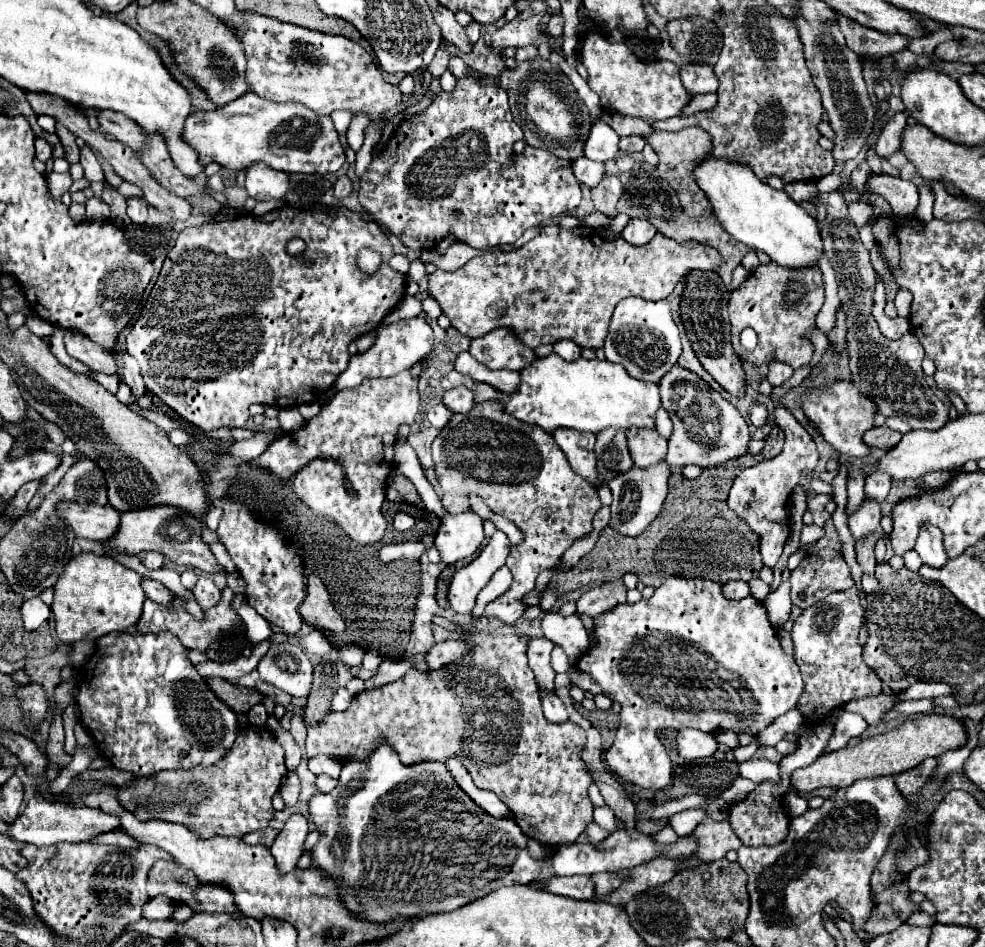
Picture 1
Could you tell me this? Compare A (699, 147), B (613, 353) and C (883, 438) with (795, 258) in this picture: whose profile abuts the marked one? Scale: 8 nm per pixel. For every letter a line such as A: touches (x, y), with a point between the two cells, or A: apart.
A: touches (702, 189)
B: apart
C: apart

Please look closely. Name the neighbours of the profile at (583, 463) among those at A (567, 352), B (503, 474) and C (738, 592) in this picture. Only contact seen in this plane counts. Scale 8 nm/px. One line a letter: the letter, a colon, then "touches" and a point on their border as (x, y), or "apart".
A: apart
B: touches (570, 464)
C: apart

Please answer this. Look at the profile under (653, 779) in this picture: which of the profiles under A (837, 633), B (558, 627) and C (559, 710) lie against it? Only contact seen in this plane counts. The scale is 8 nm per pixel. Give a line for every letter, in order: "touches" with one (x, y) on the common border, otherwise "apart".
A: touches (802, 680)
B: touches (582, 654)
C: apart

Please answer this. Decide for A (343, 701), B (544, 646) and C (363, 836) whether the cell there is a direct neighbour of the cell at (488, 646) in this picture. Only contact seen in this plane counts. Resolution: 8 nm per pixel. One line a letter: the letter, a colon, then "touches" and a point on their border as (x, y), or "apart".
A: touches (346, 708)
B: touches (529, 666)
C: touches (397, 754)

